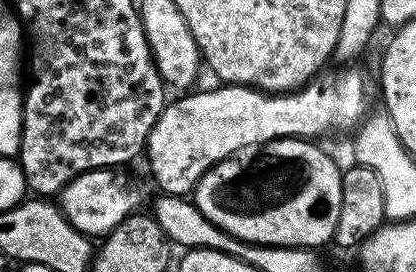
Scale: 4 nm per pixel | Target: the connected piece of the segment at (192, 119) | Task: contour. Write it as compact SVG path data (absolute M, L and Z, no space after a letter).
M352 68L341 69L344 71L333 78L313 80L307 86L286 94L265 94L252 86L220 84L217 90L197 89L180 96L177 102L169 101L147 133L146 159L157 184L161 186L159 189L166 194L191 195L198 180L209 173L207 170L211 166L219 167L232 154L239 154L241 150L260 146L264 142L272 142L275 138L312 140L317 137L315 134L324 134L327 130L355 131L366 118L364 113L368 110L368 82L362 71L348 69Z

